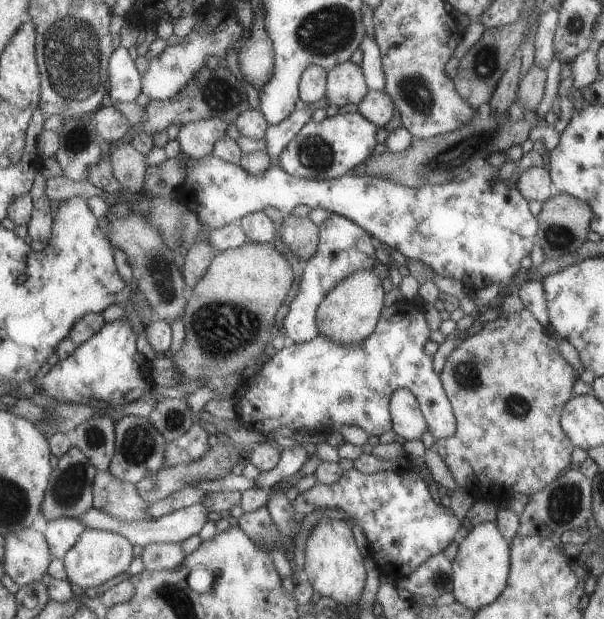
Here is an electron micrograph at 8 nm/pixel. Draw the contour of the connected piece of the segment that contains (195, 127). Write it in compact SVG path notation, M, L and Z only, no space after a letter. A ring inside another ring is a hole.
M208 118L181 125L177 136L181 151L193 158L210 156L217 141L225 135L223 127L228 123L219 118Z

